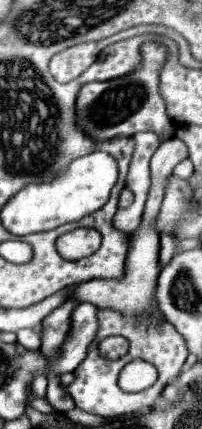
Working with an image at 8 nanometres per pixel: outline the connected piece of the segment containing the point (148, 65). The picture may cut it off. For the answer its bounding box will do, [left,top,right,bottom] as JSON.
[76,41,174,141]

